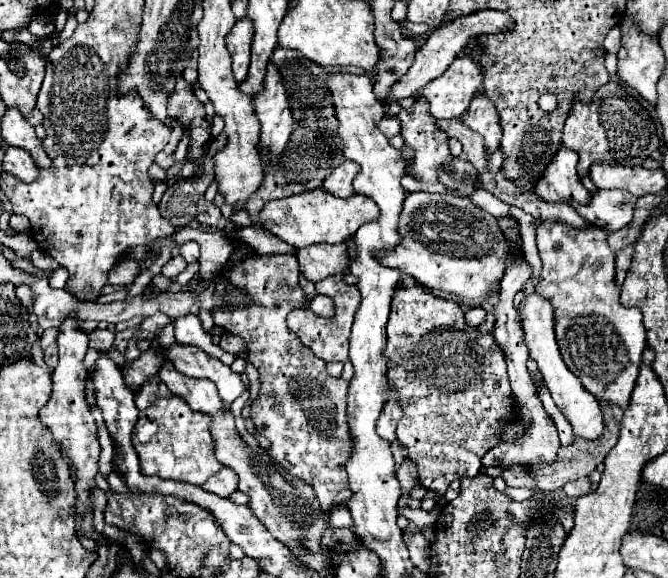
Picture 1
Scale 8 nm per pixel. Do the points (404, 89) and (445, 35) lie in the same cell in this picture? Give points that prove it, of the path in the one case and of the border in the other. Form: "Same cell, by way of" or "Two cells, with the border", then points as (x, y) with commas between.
Same cell, by way of (420, 77), (429, 55)

